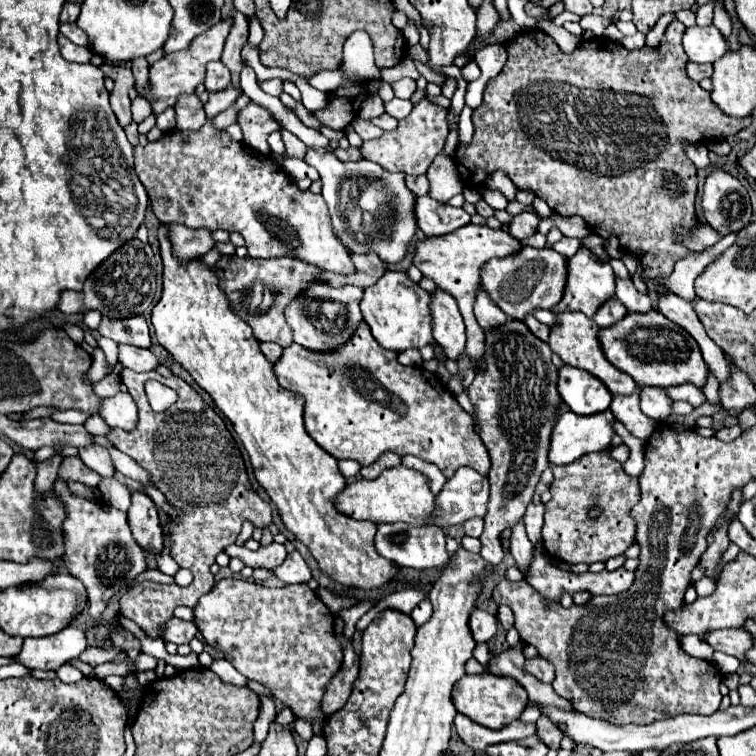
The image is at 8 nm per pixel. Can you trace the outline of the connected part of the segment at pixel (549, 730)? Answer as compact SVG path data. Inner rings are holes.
M540 717L536 721L536 735L542 743L546 743L550 749L558 749L560 747L560 741L562 741L562 731L548 719L548 717Z

